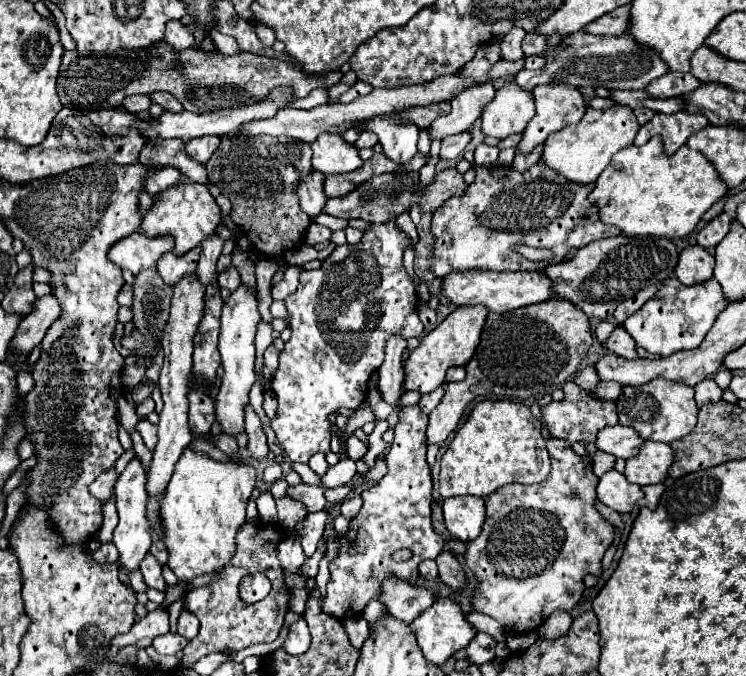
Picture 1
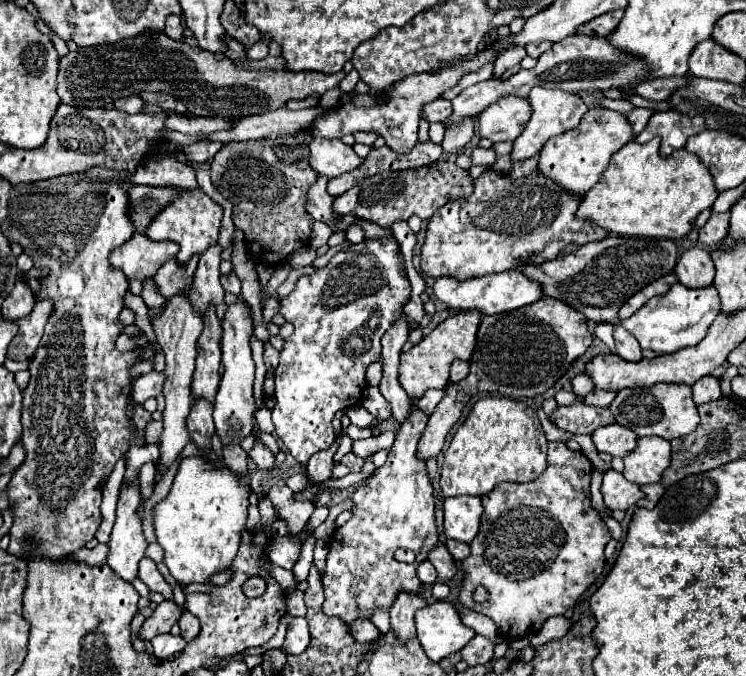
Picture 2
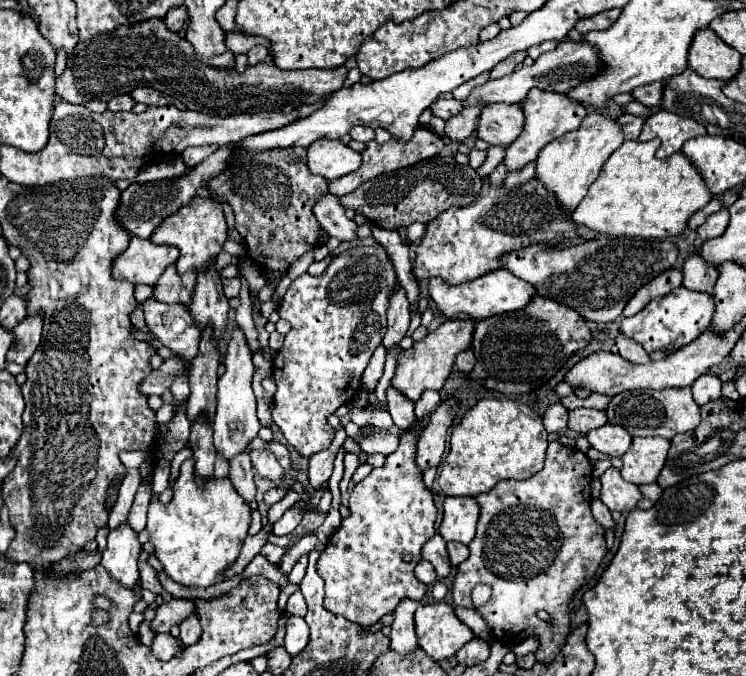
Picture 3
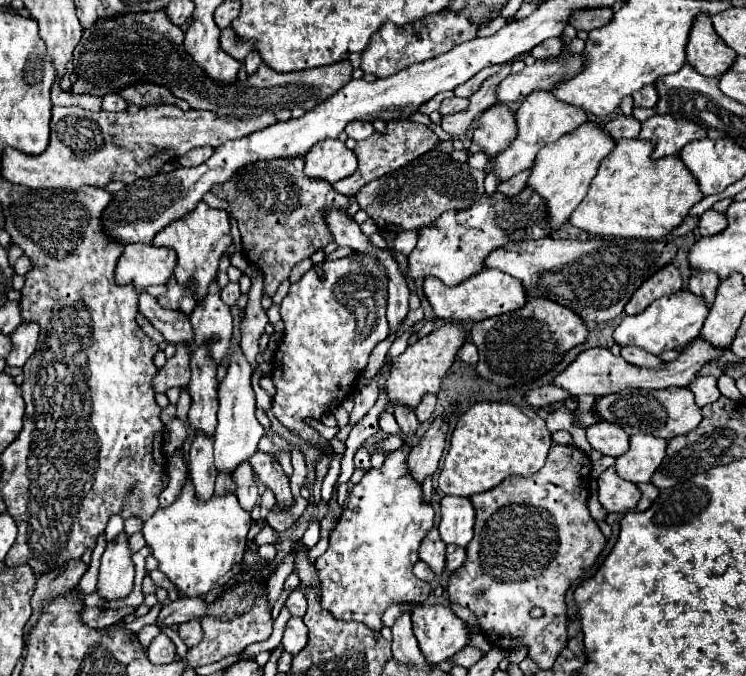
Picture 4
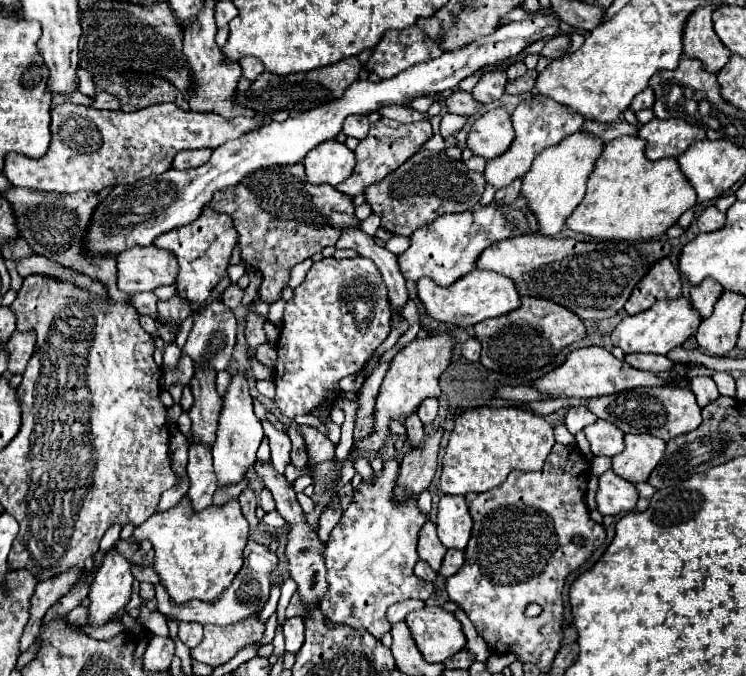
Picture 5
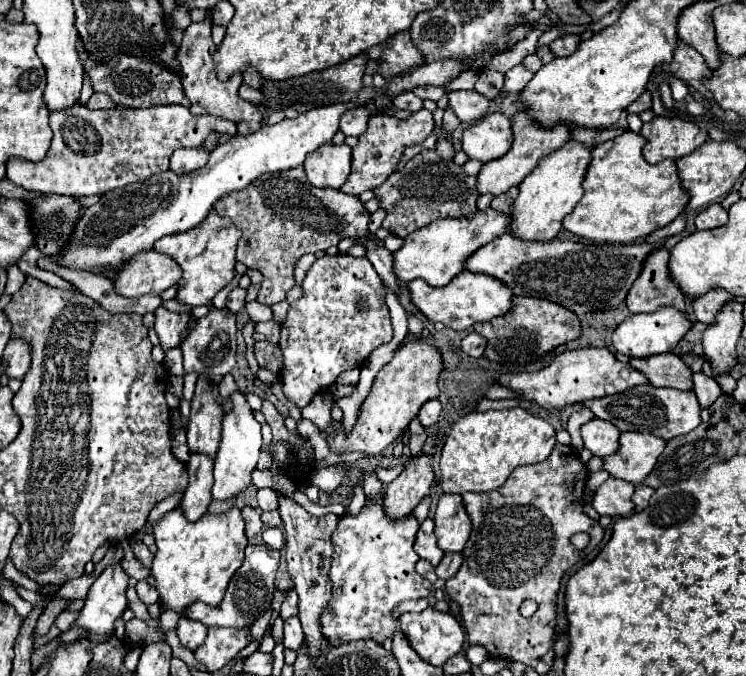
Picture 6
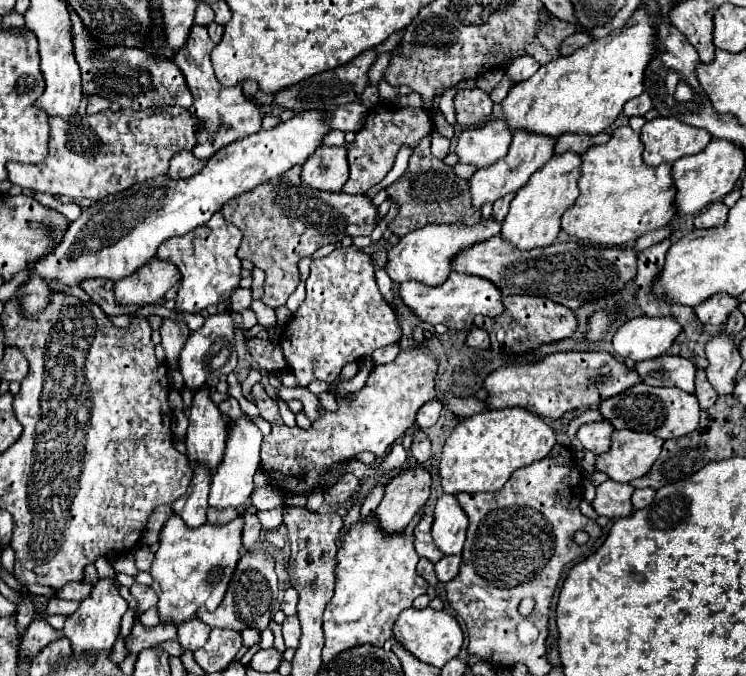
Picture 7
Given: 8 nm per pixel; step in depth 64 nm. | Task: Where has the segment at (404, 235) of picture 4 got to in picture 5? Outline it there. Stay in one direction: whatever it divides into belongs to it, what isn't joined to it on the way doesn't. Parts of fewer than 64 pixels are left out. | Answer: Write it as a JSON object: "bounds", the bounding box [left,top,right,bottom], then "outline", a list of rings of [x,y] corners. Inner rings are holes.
{"bounds":[386,236,408,254],"outline":[[[392,236],[388,242],[386,242],[386,248],[392,252],[392,254],[400,254],[402,250],[408,248],[408,238],[406,236]]]}

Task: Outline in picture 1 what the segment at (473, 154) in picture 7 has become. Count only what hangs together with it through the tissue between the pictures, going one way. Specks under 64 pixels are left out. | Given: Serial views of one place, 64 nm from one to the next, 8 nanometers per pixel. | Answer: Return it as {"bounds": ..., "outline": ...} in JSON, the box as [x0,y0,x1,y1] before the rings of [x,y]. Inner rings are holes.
{"bounds":[482,82,534,140],"outline":[[[514,82],[502,86],[492,104],[482,112],[482,132],[504,140],[512,134],[522,134],[534,116],[534,100],[530,92],[524,92]]]}

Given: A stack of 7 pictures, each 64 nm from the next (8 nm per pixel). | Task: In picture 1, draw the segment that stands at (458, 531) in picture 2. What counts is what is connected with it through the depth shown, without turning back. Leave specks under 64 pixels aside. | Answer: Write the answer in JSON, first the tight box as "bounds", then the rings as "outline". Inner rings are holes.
{"bounds":[442,496,484,542],"outline":[[[476,496],[448,498],[444,500],[442,510],[446,528],[454,538],[470,542],[480,534],[484,522],[484,498]]]}

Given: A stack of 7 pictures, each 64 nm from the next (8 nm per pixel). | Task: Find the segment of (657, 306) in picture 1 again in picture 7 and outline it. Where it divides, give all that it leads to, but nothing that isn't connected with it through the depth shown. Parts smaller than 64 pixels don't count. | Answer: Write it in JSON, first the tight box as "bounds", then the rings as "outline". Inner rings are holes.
{"bounds":[612,316,682,362],"outline":[[[640,316],[640,318],[632,318],[632,320],[626,320],[618,332],[614,334],[614,340],[612,340],[612,346],[614,346],[614,352],[620,356],[620,358],[628,358],[628,360],[634,360],[634,362],[642,362],[642,360],[652,360],[652,358],[658,358],[658,356],[664,356],[668,352],[668,348],[672,346],[672,342],[676,340],[678,332],[682,328],[678,328],[678,324],[674,320],[656,320],[656,318],[648,318],[648,316]]]}

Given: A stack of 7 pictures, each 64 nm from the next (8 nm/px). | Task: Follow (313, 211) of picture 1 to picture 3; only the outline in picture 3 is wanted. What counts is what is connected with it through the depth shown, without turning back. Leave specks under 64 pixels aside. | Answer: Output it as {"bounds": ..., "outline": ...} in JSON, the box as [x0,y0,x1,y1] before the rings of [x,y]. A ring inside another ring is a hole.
{"bounds":[316,196,358,242],"outline":[[[326,196],[324,200],[316,202],[316,218],[320,220],[320,226],[328,232],[328,236],[338,238],[340,242],[354,242],[358,240],[356,234],[356,222],[346,218],[344,206],[336,196]]]}

